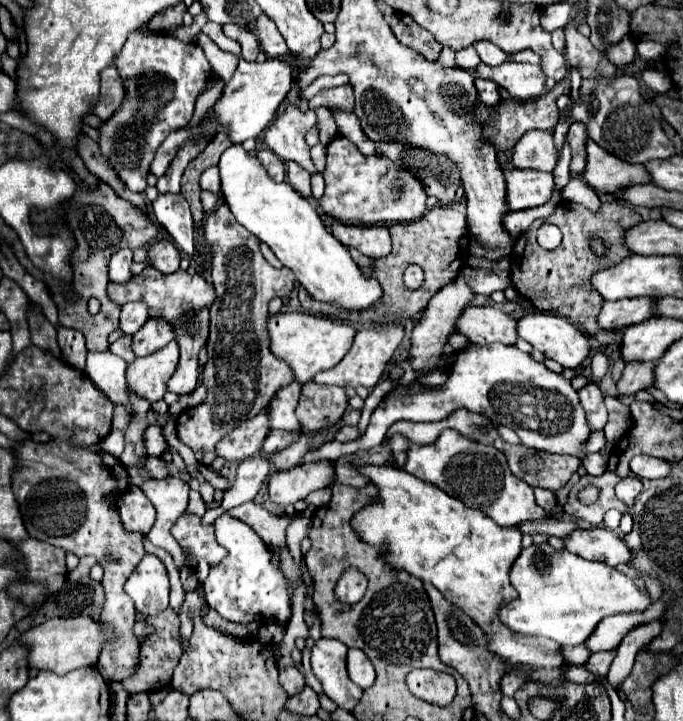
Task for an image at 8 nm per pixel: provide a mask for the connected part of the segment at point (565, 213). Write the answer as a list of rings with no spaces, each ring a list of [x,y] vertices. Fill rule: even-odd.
[[[562,200],[546,220],[550,224],[556,224],[562,230],[562,244],[558,248],[544,250],[538,246],[536,230],[540,222],[534,222],[524,234],[516,238],[514,250],[510,256],[510,276],[516,290],[540,312],[550,312],[550,314],[570,318],[588,334],[600,332],[596,324],[596,316],[604,300],[596,290],[592,290],[590,276],[592,272],[618,264],[626,256],[632,255],[623,246],[624,234],[628,226],[638,224],[640,220],[642,220],[640,214],[626,204],[610,202],[610,204],[604,204],[600,212],[590,212],[588,208],[576,202]],[[594,237],[600,237],[606,244],[605,256],[596,256],[592,252],[589,242]]]

